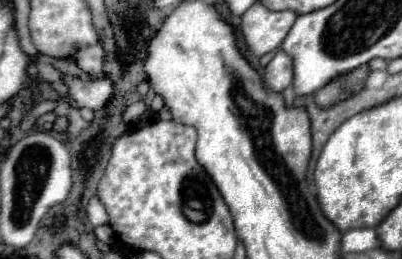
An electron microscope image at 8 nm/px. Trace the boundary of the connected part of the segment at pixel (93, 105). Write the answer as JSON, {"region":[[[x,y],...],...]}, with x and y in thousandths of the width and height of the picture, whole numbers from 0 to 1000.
{"region":[[[152,286],[162,309],[167,363],[182,386],[182,417],[251,425],[271,378],[281,378],[281,324],[266,309],[221,309],[177,286]]]}

